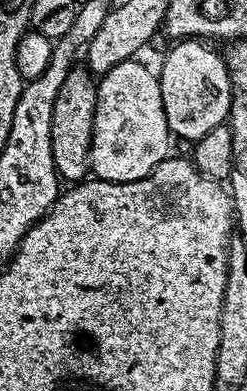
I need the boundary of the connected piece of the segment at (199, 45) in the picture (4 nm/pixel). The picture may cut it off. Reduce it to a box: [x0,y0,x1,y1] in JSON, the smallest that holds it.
[159,38,231,142]

